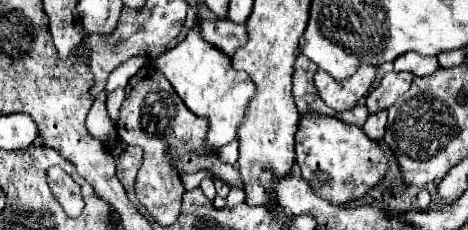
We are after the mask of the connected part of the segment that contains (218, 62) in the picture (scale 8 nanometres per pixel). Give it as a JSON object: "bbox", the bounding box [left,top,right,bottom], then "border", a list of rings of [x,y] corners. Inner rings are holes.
{"bbox":[154,20,256,150],"border":[[[198,20],[196,26],[188,32],[186,40],[158,56],[154,60],[154,66],[168,78],[186,108],[190,108],[200,118],[208,118],[208,132],[204,142],[206,148],[218,150],[220,146],[236,140],[236,130],[244,118],[250,98],[256,92],[254,82],[246,72],[234,70],[226,54],[202,40],[198,34]]]}

